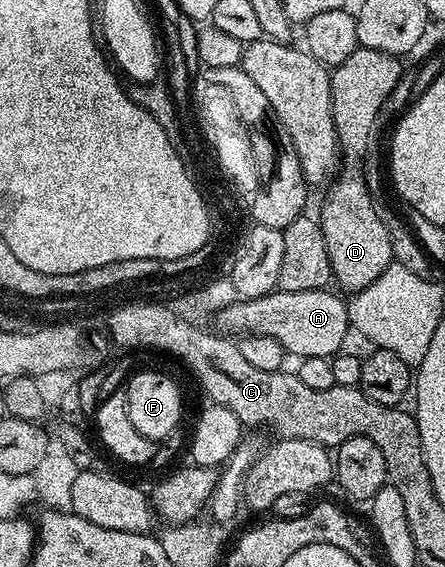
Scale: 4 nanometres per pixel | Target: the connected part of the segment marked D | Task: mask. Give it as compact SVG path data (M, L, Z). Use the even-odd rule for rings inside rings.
M358 45L347 61L332 68L329 76L333 90L333 120L344 159L343 166L328 184L329 192L325 195L319 222L323 229L323 241L327 241L327 257L331 257L335 283L342 287L342 292L363 290L395 261L387 225L383 225L381 211L373 204L373 195L361 176L361 163L357 158L368 149L377 114L384 109L389 94L401 79L401 63L402 60L396 55Z

